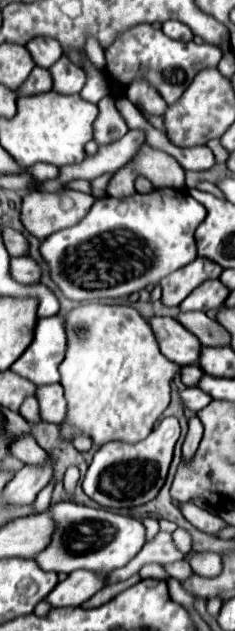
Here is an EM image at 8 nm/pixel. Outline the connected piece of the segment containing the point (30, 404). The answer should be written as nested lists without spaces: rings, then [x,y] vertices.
[[[26,396],[26,400],[22,402],[20,406],[20,414],[26,418],[26,422],[30,424],[36,424],[40,422],[40,416],[38,416],[38,400],[34,396]]]

